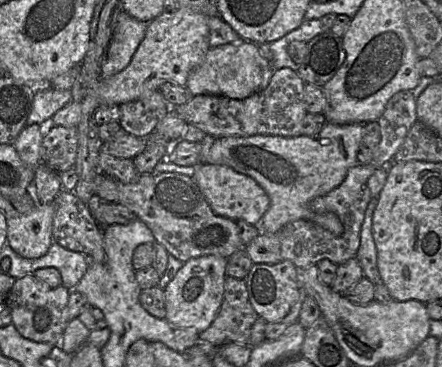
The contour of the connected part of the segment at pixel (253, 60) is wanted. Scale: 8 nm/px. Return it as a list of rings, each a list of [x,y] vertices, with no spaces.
[[[240,40],[238,43],[210,48],[204,61],[188,76],[187,89],[193,96],[217,95],[237,100],[264,90],[269,85],[274,70],[271,63],[261,56],[257,45]]]

